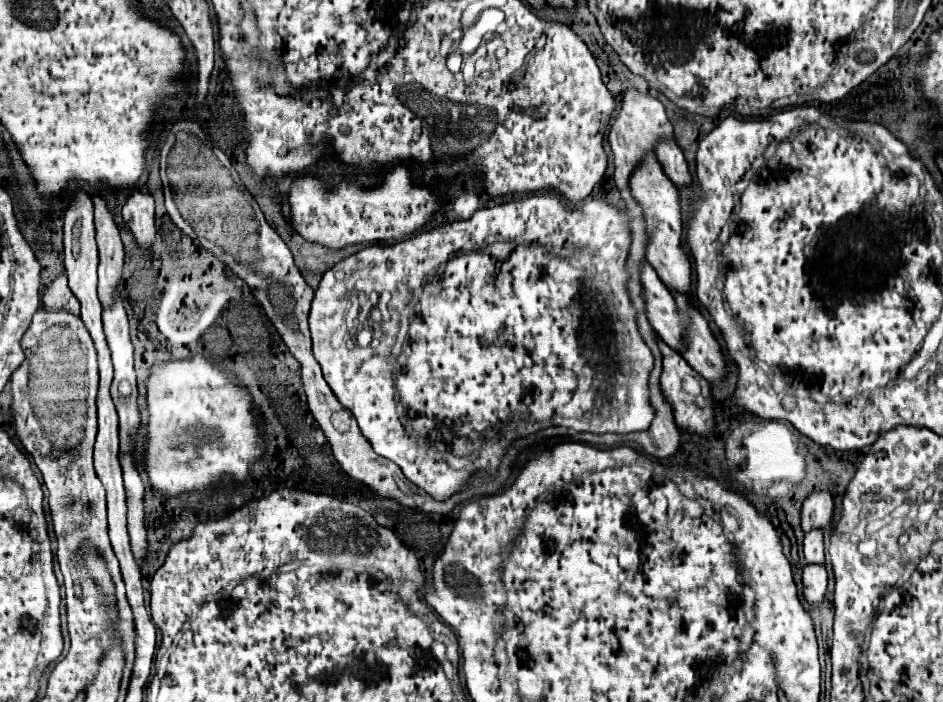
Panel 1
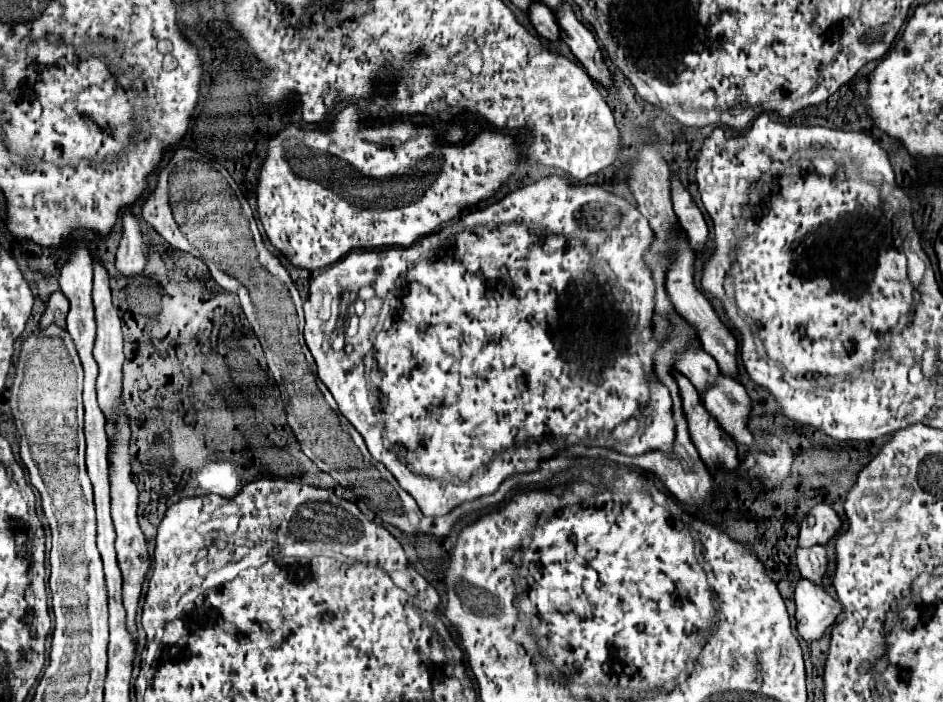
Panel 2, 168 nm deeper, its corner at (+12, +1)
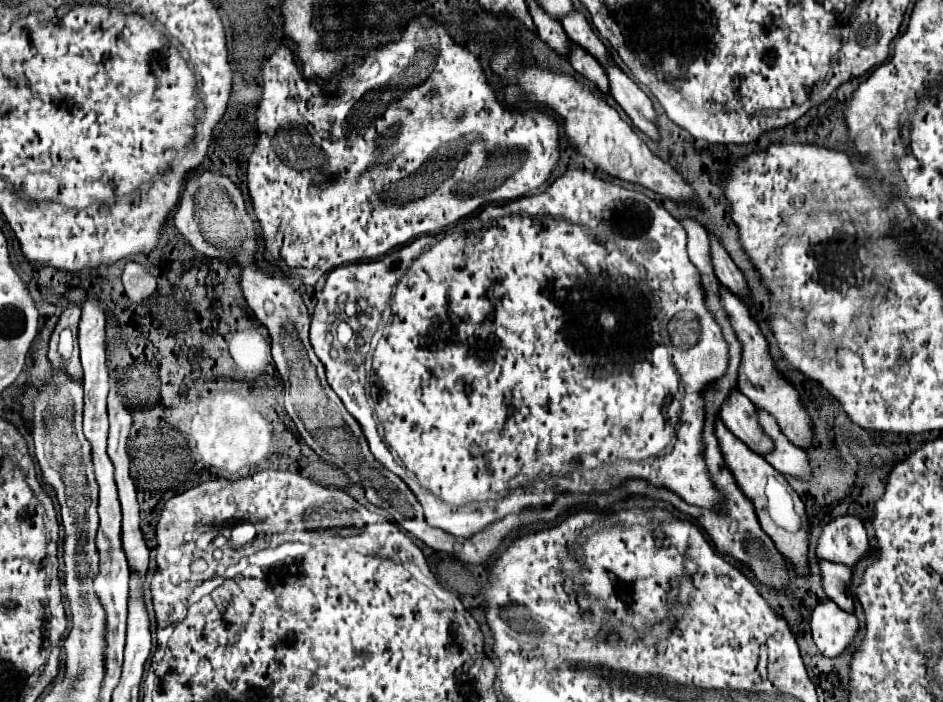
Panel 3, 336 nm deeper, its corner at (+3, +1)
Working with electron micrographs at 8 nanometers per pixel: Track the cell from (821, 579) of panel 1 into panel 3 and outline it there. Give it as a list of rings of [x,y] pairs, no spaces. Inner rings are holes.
[[[831,599],[819,601],[811,613],[811,635],[825,657],[837,657],[853,641],[859,629],[857,617],[843,611]]]

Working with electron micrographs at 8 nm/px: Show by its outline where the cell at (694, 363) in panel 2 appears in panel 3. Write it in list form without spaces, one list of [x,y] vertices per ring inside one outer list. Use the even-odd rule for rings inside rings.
[[[733,389],[725,399],[725,403],[721,405],[719,417],[731,433],[735,433],[741,441],[745,441],[749,449],[761,455],[769,451],[769,441],[765,441],[765,437],[757,433],[757,421],[753,421],[753,409],[755,405],[739,389]]]

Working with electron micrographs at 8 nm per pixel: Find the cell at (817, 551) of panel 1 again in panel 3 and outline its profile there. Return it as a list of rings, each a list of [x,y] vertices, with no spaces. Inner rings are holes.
[[[819,559],[819,571],[821,571],[821,583],[825,595],[835,601],[841,609],[853,611],[853,599],[847,591],[851,583],[851,569],[847,565],[839,565],[827,559]]]

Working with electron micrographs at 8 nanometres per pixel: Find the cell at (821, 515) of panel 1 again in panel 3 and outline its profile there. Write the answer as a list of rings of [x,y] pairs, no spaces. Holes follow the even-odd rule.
[[[841,515],[821,529],[815,553],[821,559],[851,567],[867,549],[869,541],[861,519],[853,515]]]

